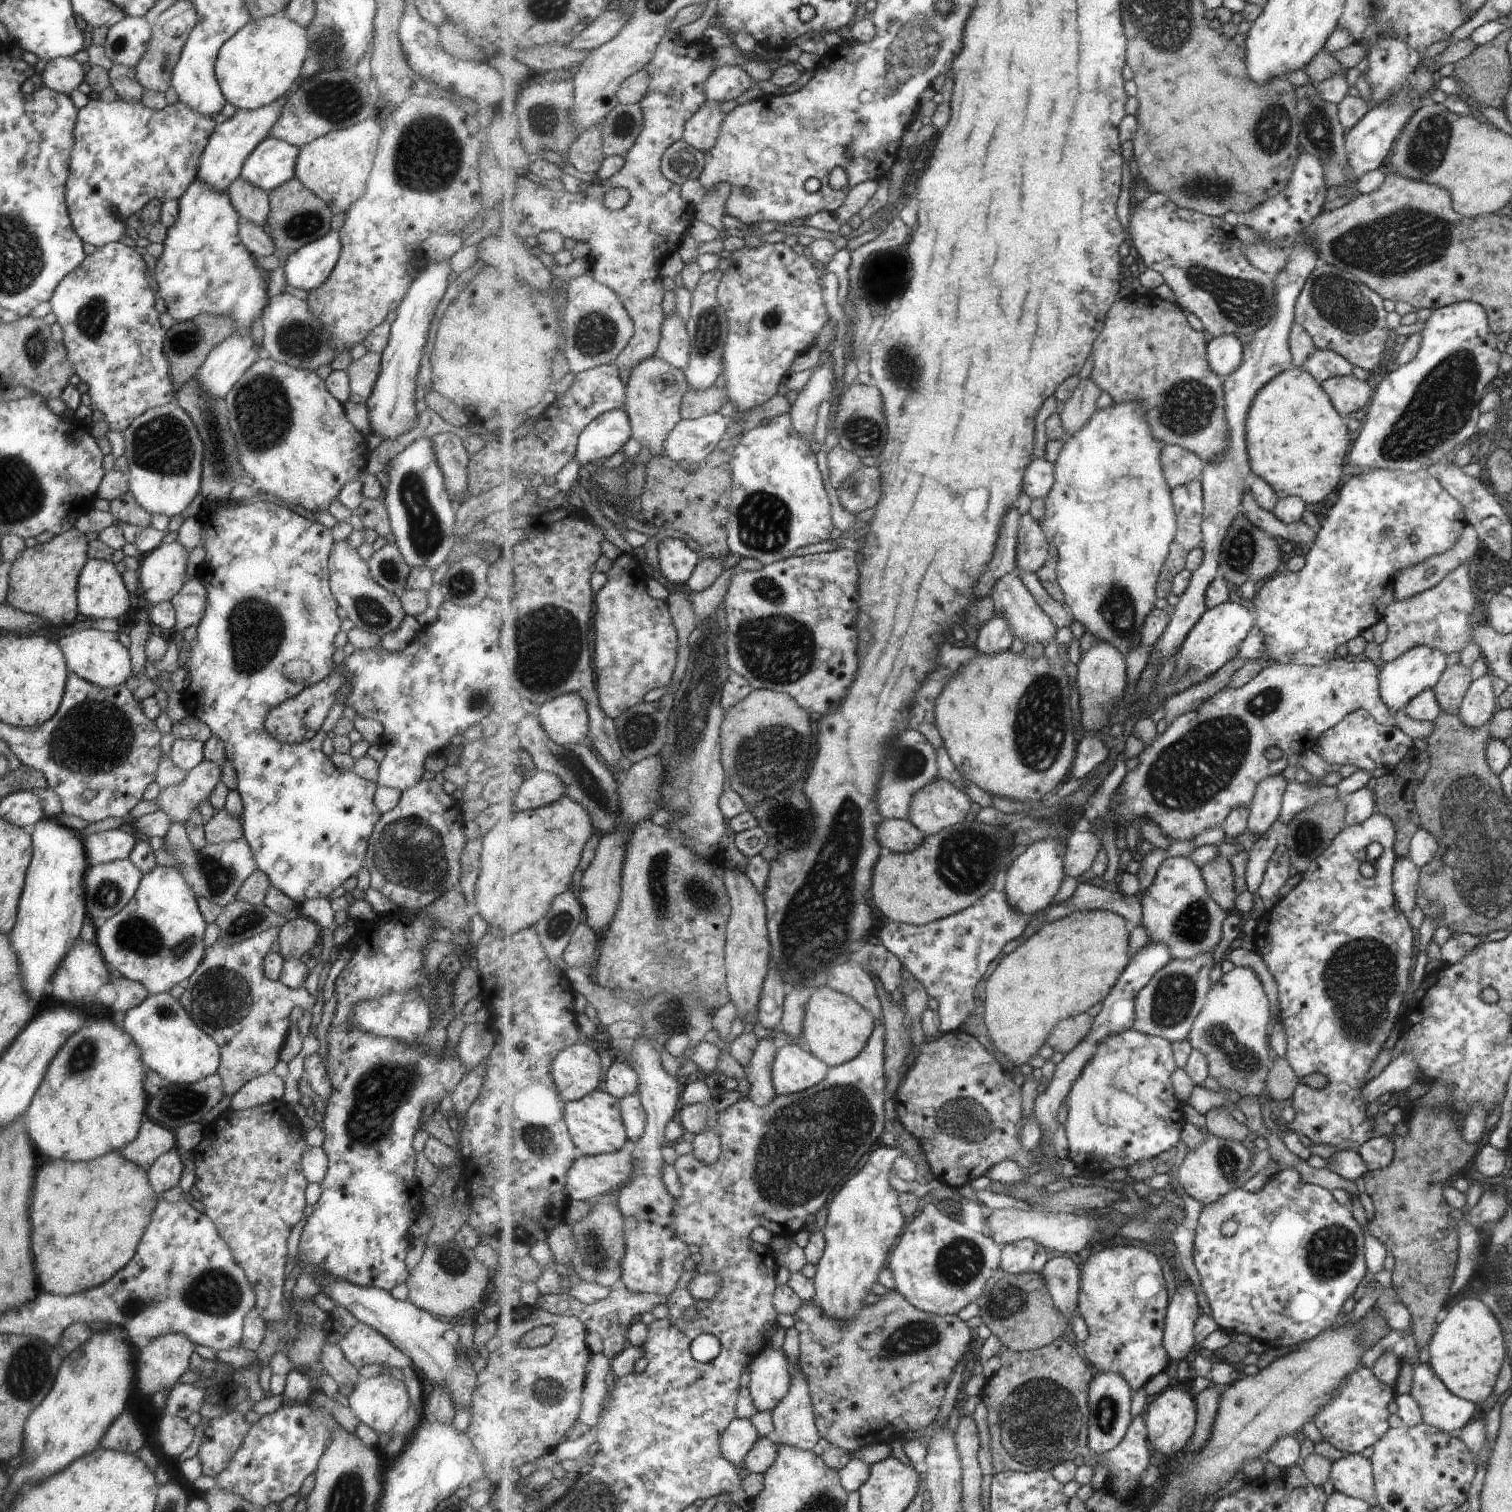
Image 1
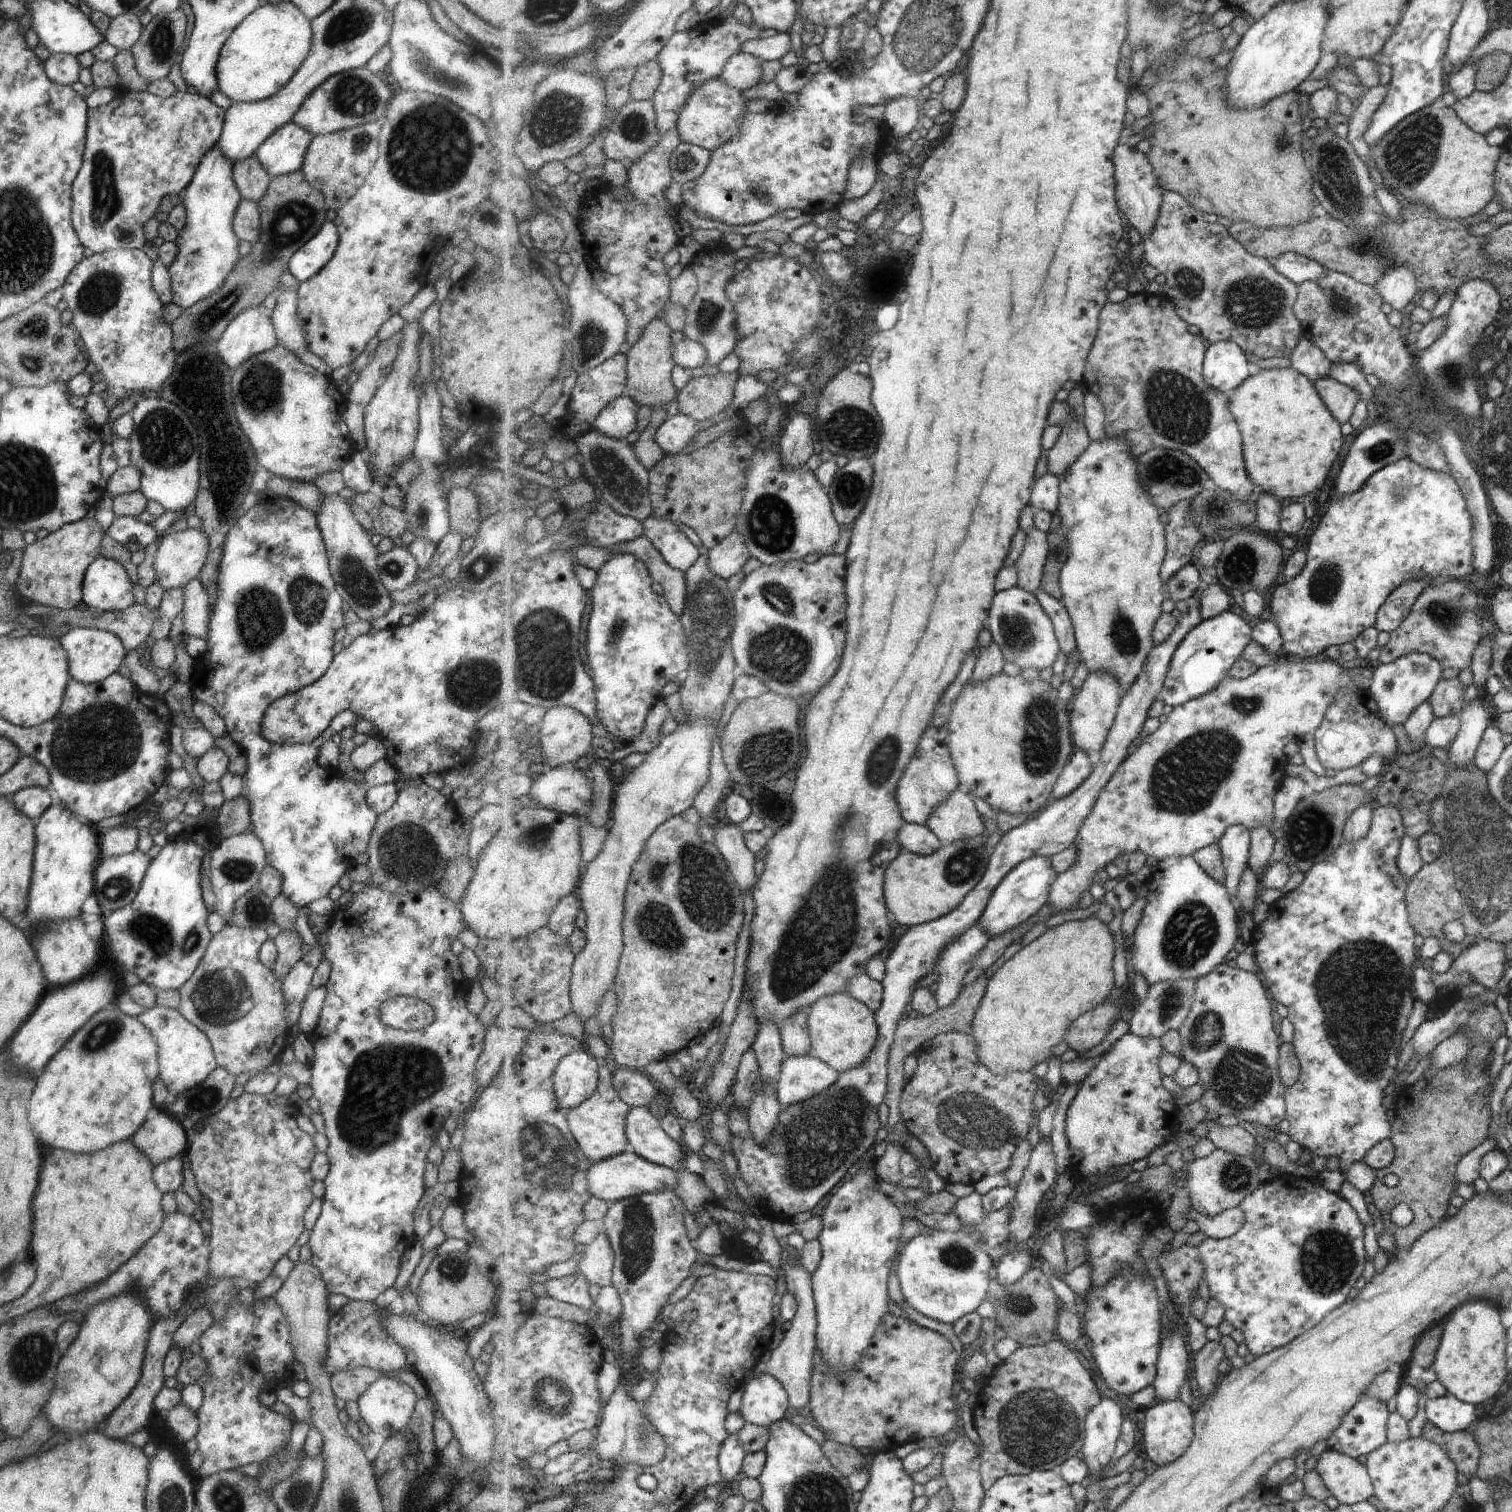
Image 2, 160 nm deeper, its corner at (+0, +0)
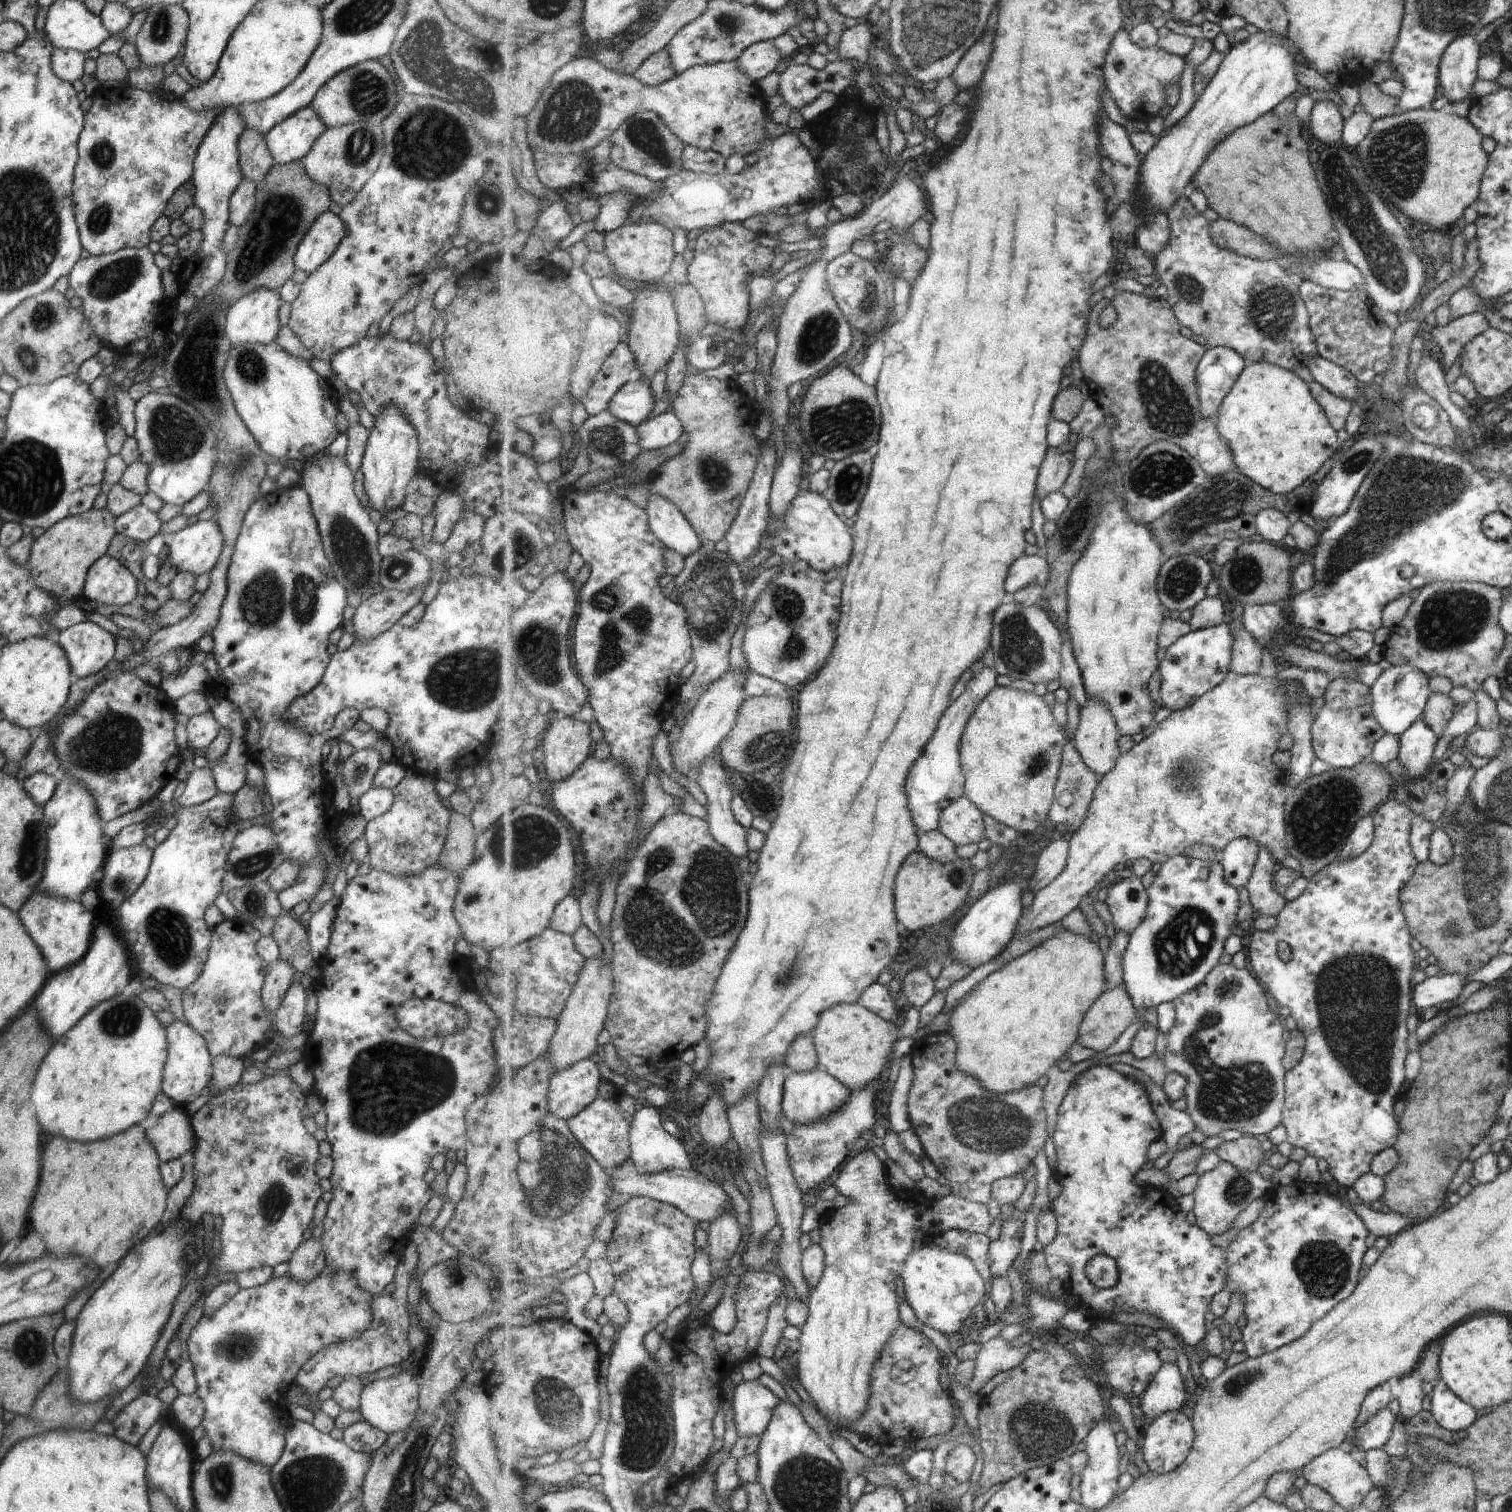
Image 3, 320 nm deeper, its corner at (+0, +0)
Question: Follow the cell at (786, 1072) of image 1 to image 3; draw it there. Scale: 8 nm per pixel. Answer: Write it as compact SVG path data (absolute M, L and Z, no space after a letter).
M821 1067L800 1073L789 1071L784 1084L784 1114L795 1124L813 1126L817 1121L839 1113L851 1096L848 1086Z

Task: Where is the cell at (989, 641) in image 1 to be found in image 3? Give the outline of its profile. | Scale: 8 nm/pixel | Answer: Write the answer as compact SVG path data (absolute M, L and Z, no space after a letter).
M987 667L976 673L965 692L949 708L949 714L945 714L945 718L941 720L937 732L929 741L921 758L917 760L917 766L912 766L906 793L919 834L937 831L940 827L941 813L965 794L966 776L962 766L960 744L964 738L965 729L968 728L969 721L972 720L981 701L996 688L997 675L996 668Z

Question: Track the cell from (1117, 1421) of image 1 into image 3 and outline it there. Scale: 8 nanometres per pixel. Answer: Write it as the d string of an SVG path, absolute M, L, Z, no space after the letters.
M1103 1418L1100 1424L1089 1433L1085 1442L1085 1451L1088 1452L1090 1457L1087 1468L1081 1474L1081 1483L1079 1485L1080 1502L1091 1511L1105 1508L1121 1492L1119 1487L1121 1452L1119 1452L1119 1444L1117 1444L1117 1438L1115 1438L1115 1433L1119 1429L1111 1428L1108 1422L1106 1418Z

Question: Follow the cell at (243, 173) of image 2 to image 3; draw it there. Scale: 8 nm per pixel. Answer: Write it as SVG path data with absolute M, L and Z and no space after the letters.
M247 127L237 139L238 163L243 177L255 184L274 164L264 134Z

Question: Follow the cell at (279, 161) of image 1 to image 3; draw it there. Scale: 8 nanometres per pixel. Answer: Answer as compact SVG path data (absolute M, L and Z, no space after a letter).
M309 105L294 110L264 134L274 164L303 158L325 129L323 121Z

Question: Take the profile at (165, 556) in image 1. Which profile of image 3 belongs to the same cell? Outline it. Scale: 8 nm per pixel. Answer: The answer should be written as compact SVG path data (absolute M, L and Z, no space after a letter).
M213 519L200 520L169 535L164 551L178 571L199 576L213 568L222 549L223 537Z

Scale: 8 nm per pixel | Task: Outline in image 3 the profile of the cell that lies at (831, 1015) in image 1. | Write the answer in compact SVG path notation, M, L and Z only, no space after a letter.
M861 1002L840 1004L827 1009L820 1016L813 1032L820 1067L848 1086L851 1091L862 1091L867 1085L882 1079L888 1071L891 1048L897 1040L898 1024L890 1023Z

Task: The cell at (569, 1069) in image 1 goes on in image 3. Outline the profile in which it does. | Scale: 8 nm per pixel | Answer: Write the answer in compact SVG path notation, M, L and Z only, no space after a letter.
M591 1059L557 1071L549 1082L550 1110L557 1118L568 1122L596 1101L601 1081L599 1066Z

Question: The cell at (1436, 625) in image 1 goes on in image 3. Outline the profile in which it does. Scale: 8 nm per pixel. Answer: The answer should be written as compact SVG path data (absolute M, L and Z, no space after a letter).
M1433 581L1426 584L1414 592L1411 604L1398 625L1389 628L1389 639L1381 646L1382 658L1396 667L1409 665L1428 678L1445 676L1453 687L1465 687L1474 693L1492 674L1498 650L1504 643L1505 634L1498 623L1501 603L1499 589L1480 582Z

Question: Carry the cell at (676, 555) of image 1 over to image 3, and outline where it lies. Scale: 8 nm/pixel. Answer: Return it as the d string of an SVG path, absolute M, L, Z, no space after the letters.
M652 493L646 510L652 531L665 543L667 549L673 549L687 558L703 545L692 523L665 495Z

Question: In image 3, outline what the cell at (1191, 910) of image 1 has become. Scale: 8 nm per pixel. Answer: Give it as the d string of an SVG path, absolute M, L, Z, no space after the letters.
M1179 855L1161 864L1160 870L1148 888L1150 905L1148 918L1130 936L1124 956L1124 988L1132 995L1138 1018L1142 1020L1147 1008L1173 1002L1182 994L1205 982L1208 974L1226 954L1225 942L1237 928L1240 913L1240 890L1225 880L1224 866L1217 861L1204 861Z

